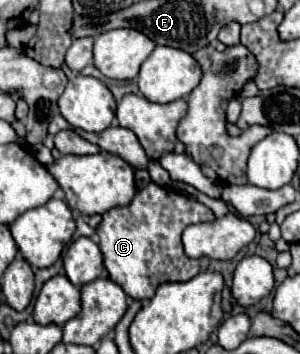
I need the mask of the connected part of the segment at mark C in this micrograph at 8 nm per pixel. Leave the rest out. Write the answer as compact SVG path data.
M149 183L139 189L127 207L115 207L103 213L97 225L99 249L103 253L109 279L123 287L123 291L139 301L151 299L161 283L183 283L205 271L209 259L189 259L183 251L181 233L193 223L215 221L215 213L199 201L187 199L175 191Z

